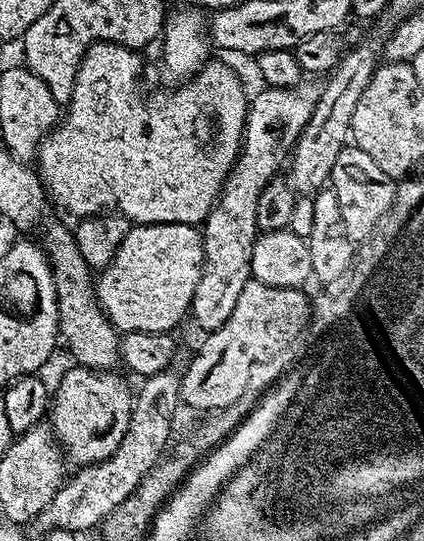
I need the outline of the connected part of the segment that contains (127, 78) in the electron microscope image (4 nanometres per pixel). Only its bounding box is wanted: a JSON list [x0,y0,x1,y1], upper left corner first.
[37,43,249,224]

